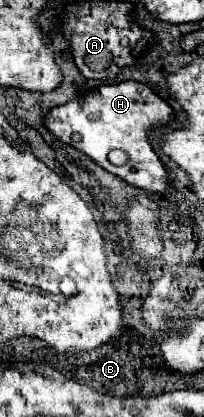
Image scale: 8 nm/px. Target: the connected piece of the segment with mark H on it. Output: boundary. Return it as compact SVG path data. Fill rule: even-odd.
M125 80L119 84L101 86L95 92L85 94L83 98L75 96L73 100L51 108L43 118L43 124L57 140L73 144L77 150L85 152L91 160L95 160L101 168L109 170L111 174L123 178L125 182L137 188L159 194L159 192L169 192L173 188L167 180L167 170L165 166L161 166L161 160L153 152L147 136L149 128L169 122L171 116L173 116L171 106L163 98L159 98L149 86L135 80ZM73 134L81 134L83 142L73 142L71 140ZM115 148L123 150L129 156L123 166L113 166L107 160L107 154Z

